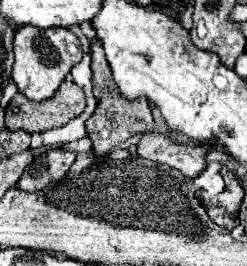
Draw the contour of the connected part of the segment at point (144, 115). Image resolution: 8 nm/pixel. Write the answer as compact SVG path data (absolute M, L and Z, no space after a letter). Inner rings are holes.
M99 38L91 42L91 54L93 54L93 94L97 98L97 108L91 114L91 118L85 122L89 138L93 142L93 152L97 158L105 158L109 150L113 150L117 144L125 142L127 138L143 132L153 130L153 116L147 100L127 100L119 88L115 88L115 82L111 80L111 68L107 64L107 58L103 56L103 44L99 44Z

